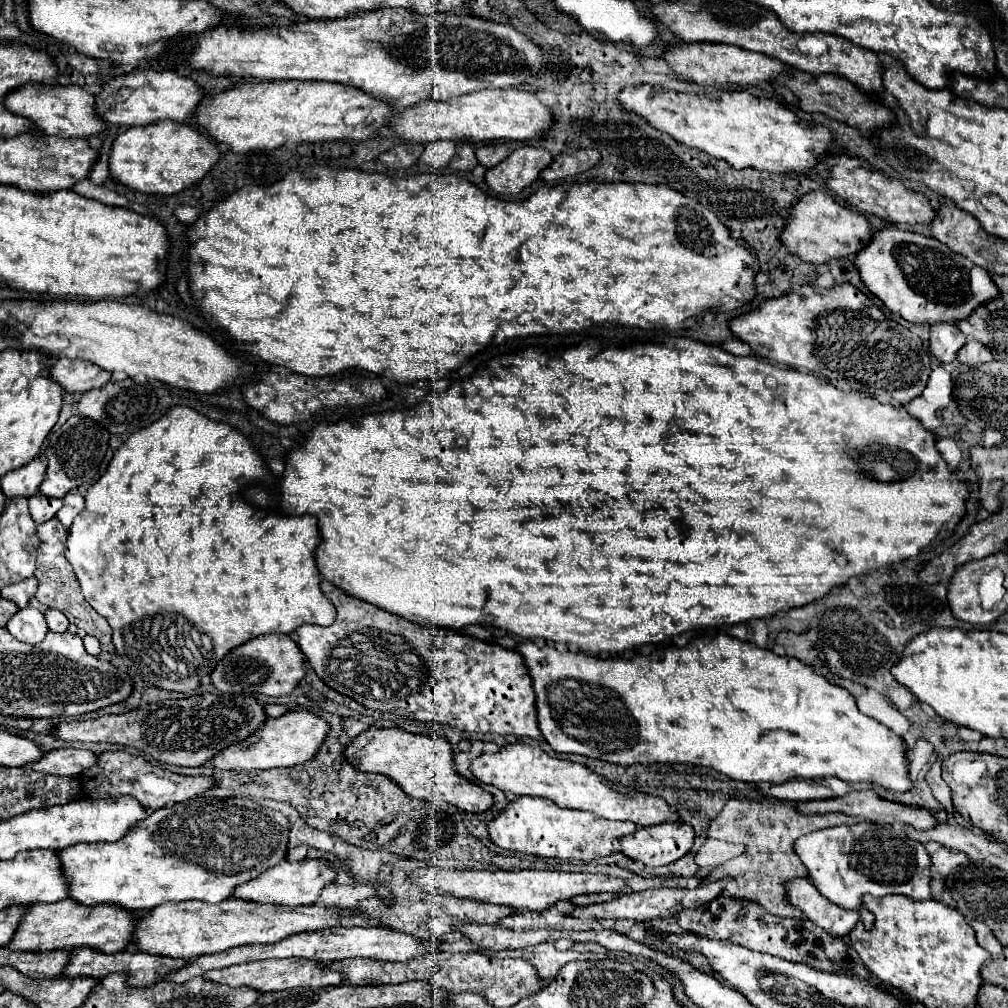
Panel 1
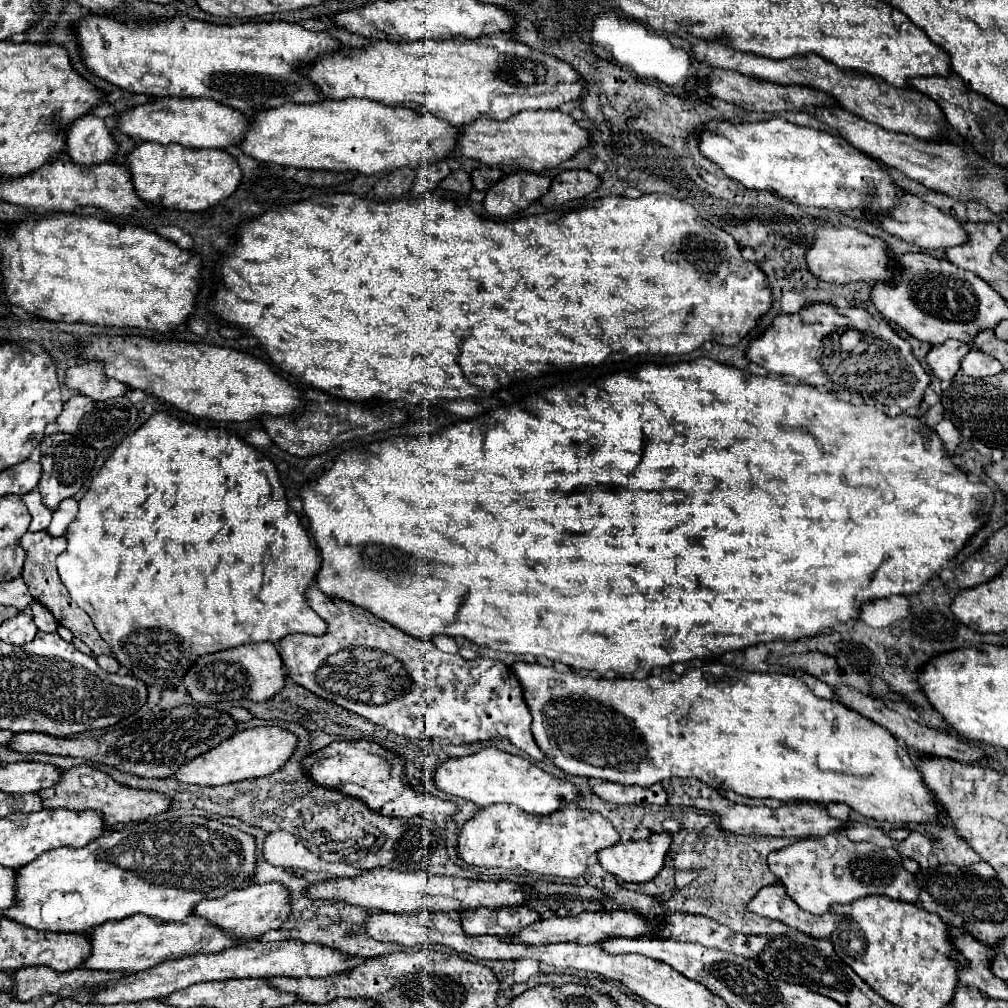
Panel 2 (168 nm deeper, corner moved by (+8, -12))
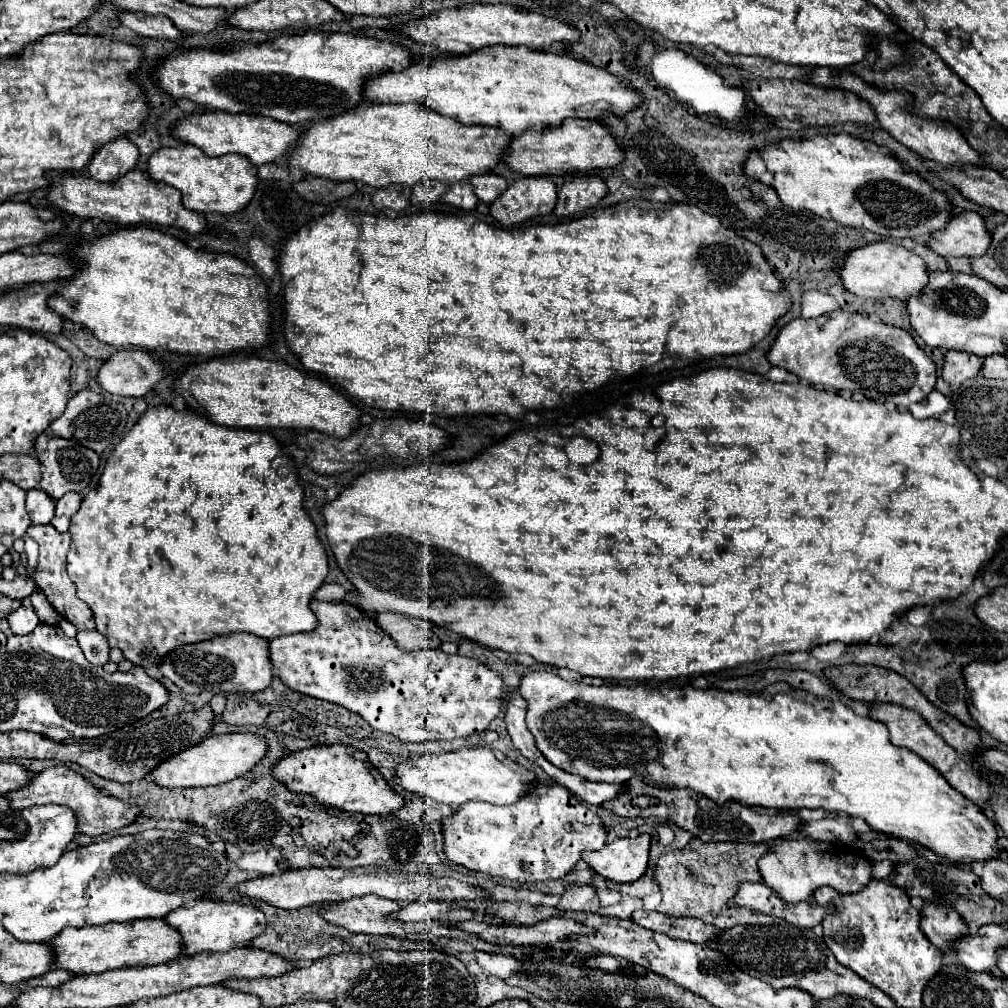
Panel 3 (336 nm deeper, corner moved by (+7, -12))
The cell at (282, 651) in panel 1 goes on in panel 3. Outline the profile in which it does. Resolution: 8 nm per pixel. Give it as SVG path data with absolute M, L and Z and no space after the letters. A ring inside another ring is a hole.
M234 632L234 634L226 634L226 636L216 636L214 640L204 640L198 644L184 644L182 648L174 648L174 652L170 652L170 656L162 658L162 664L158 664L158 670L164 674L164 678L174 682L182 692L188 692L188 694L200 694L204 690L208 690L212 694L260 692L272 680L268 642L264 638L258 638L258 636L248 634L248 632Z

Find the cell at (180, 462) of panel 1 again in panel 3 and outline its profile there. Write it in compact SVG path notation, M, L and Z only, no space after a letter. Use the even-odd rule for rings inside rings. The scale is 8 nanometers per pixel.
M160 404L146 410L132 426L132 430L124 436L124 440L110 452L96 490L84 496L80 510L72 516L72 548L68 552L68 574L78 588L78 598L82 598L94 612L96 630L106 636L110 648L120 648L126 660L144 668L156 666L162 656L174 650L178 644L202 642L230 632L252 632L266 640L284 634L310 632L318 626L318 620L310 610L310 600L328 576L328 556L316 536L314 522L302 508L302 498L304 490L298 484L298 468L292 464L290 456L282 452L278 440L268 432L216 426L204 416L196 416L194 410L174 410Z

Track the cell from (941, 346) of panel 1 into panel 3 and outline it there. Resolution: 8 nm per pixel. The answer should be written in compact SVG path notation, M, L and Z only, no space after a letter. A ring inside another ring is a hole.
M950 350L946 352L944 358L944 368L942 368L942 378L948 384L962 384L974 376L978 376L982 370L982 358L966 352L956 352Z

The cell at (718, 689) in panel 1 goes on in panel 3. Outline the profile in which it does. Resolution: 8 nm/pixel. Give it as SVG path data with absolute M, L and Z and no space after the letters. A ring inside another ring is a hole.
M538 670L538 672L528 672L522 678L520 684L520 694L522 698L526 698L528 702L528 728L536 740L536 748L544 754L544 758L548 762L552 762L554 766L578 774L586 780L594 780L594 782L608 782L608 784L624 784L626 780L630 780L632 776L642 776L646 784L656 784L656 788L690 788L694 792L702 792L704 796L708 796L710 800L724 804L726 800L738 800L740 804L746 806L760 806L760 808L772 808L772 810L794 810L794 808L822 808L826 812L838 812L838 814L846 814L846 816L858 816L862 820L866 820L866 824L876 830L876 832L884 832L884 834L892 834L900 840L908 840L914 844L922 844L930 850L934 850L936 854L952 860L952 862L962 862L962 860L970 860L972 864L976 862L990 862L990 860L998 860L1006 848L1000 846L1000 832L996 822L986 816L986 812L982 808L978 808L976 804L972 804L970 800L966 800L966 796L962 796L958 790L954 790L946 778L942 774L936 772L934 766L930 766L926 760L922 760L918 754L906 750L906 748L896 748L890 744L888 740L888 728L884 724L878 724L876 720L872 720L870 716L858 716L852 712L852 708L848 708L842 702L832 702L832 700L818 700L814 694L802 692L802 690L794 690L794 688L786 688L786 684L782 686L772 686L770 688L770 700L766 694L746 694L746 692L722 692L722 690L694 690L690 686L686 688L676 688L670 690L668 694L660 694L656 690L646 690L644 686L588 686L582 682L566 682L564 678L560 678L558 674L554 674L552 670Z

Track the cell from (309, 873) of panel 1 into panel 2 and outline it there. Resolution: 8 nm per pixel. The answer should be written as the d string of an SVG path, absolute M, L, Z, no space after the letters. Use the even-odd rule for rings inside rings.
M277 882L249 884L243 890L233 890L233 892L225 894L223 898L201 900L201 904L197 904L197 908L195 908L195 914L229 930L235 936L261 938L265 932L283 926L285 918L291 912L291 900L293 900L293 892L283 884L277 884Z

